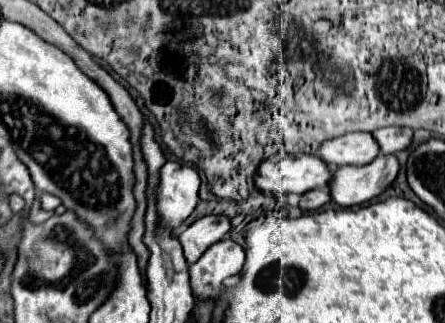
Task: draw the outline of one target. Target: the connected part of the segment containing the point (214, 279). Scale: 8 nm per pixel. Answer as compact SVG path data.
M231 238L213 244L195 264L189 264L191 290L195 300L217 300L223 292L223 280L241 272L245 250Z

